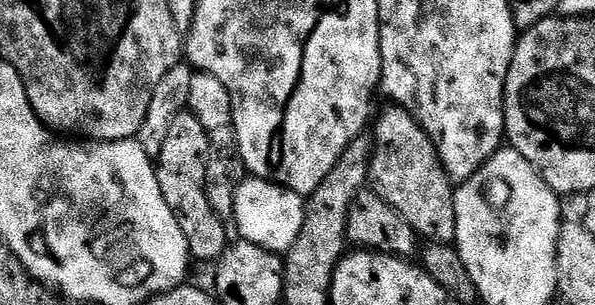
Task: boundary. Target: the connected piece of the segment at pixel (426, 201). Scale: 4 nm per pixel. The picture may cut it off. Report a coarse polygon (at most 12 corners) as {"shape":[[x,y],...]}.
{"shape":[[409,108],[375,120],[370,183],[417,236],[455,244],[456,193]]}

